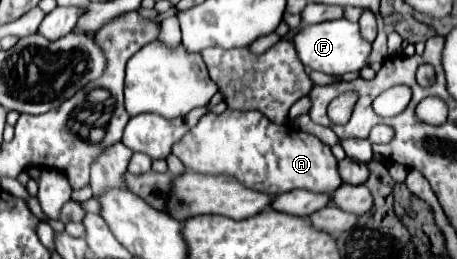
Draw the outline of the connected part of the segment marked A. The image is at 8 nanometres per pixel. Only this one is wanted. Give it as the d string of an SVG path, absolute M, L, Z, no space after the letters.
M224 110L222 114L204 114L198 120L196 128L192 128L188 134L184 134L174 144L172 154L176 154L182 160L186 170L200 172L200 174L214 174L214 176L218 176L218 174L234 176L246 188L264 192L268 196L276 196L276 194L282 194L282 192L288 192L294 188L332 194L342 184L342 180L338 176L338 162L336 162L330 146L320 142L316 136L294 128L292 124L282 124L282 126L274 124L262 112L256 112L256 110L248 110L248 112Z

